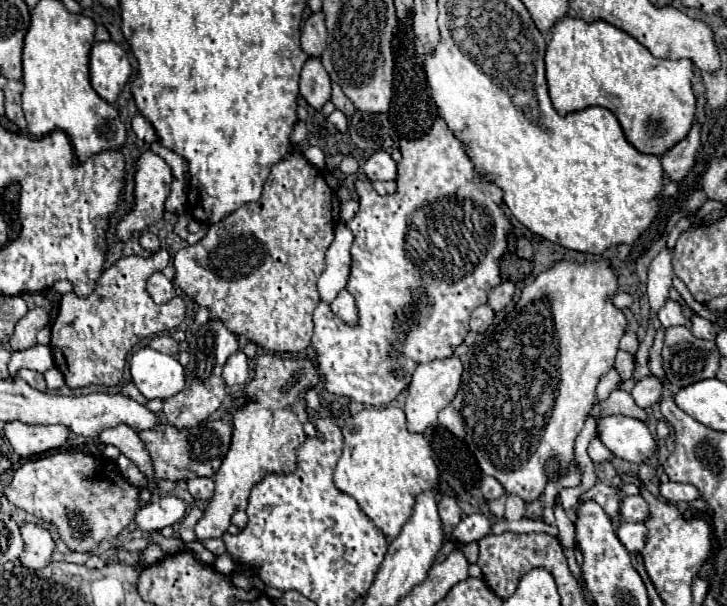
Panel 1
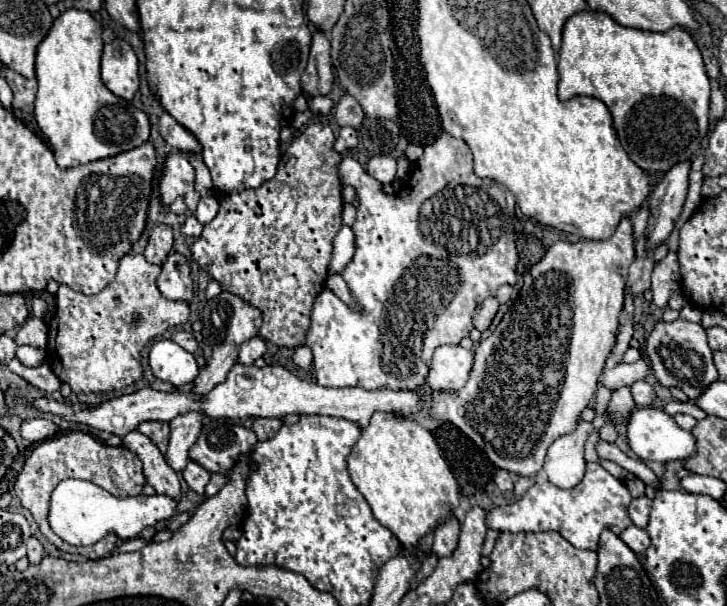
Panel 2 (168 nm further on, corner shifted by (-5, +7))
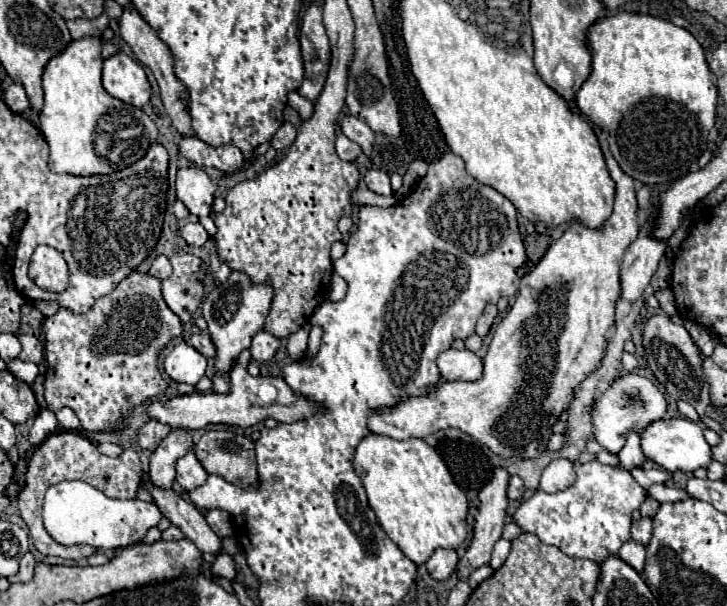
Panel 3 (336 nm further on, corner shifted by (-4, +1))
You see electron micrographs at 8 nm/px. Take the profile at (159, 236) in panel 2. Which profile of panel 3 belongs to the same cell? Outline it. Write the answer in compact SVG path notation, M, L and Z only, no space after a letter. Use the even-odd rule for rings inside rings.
M157 256L153 262L151 262L151 268L149 268L149 274L163 280L171 274L171 264L169 264L169 258L167 256Z

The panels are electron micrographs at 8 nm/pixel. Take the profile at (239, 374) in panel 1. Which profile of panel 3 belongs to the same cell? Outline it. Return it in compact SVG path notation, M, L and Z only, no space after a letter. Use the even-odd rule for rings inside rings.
M259 332L253 336L253 342L251 342L251 358L257 360L257 362L265 362L269 358L275 356L279 348L279 340L275 336L271 336L269 332Z

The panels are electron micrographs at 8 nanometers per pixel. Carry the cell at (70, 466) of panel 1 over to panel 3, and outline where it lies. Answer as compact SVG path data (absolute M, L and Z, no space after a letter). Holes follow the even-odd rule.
M59 432L51 434L43 444L37 446L37 452L29 460L27 474L25 474L25 488L17 496L17 508L21 512L21 518L25 520L29 534L33 536L35 548L43 556L61 556L61 558L71 558L71 560L85 560L93 554L97 554L97 548L91 546L71 546L63 548L61 544L55 544L47 530L43 528L41 522L41 506L43 506L43 496L49 486L61 482L61 480L83 480L95 486L101 492L107 492L107 498L121 498L121 500L131 500L137 496L139 484L141 484L141 460L135 450L123 450L119 456L105 456L97 450L93 442L83 438L77 432Z

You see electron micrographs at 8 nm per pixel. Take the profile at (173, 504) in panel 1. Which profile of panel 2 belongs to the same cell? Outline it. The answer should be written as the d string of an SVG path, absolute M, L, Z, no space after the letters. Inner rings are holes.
M68 478L60 482L52 492L48 524L54 530L54 534L58 534L64 542L72 546L90 546L106 538L110 532L114 532L120 540L138 538L146 526L154 526L156 522L170 518L174 510L176 510L176 502L170 496L140 494L132 498L130 496L118 498L88 480Z

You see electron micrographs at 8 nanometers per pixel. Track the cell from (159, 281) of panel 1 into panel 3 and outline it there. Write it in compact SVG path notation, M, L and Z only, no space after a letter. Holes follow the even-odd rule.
M193 254L173 256L171 266L173 274L163 280L163 298L181 322L187 322L203 300L203 278L207 270L203 260Z

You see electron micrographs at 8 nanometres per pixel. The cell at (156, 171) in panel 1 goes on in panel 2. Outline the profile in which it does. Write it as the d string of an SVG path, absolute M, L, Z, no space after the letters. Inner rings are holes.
M174 152L166 158L164 176L160 180L160 194L162 202L170 206L178 196L184 198L188 210L196 210L200 194L194 190L194 168L186 156Z

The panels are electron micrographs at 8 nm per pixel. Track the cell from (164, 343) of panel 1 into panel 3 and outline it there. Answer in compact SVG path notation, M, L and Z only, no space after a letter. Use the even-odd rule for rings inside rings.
M193 334L185 340L189 346L193 346L195 350L199 350L203 356L213 358L215 356L215 346L211 344L211 338L207 334Z

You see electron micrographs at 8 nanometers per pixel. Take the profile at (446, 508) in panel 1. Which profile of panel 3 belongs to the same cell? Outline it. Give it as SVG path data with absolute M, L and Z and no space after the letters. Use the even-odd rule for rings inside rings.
M437 548L427 560L427 572L433 580L445 580L455 572L457 566L457 552L453 548Z

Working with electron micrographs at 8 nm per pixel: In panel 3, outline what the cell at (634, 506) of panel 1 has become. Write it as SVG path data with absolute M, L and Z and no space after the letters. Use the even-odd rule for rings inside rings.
M641 518L641 520L637 520L637 522L633 522L633 526L631 526L631 536L633 536L633 540L635 542L639 542L639 544L647 544L649 542L649 538L651 538L651 518Z

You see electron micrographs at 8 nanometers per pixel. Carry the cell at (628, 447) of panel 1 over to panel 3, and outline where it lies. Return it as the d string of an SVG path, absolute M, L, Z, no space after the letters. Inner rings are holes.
M663 418L651 422L641 434L641 448L647 460L655 462L669 472L695 472L697 468L707 468L711 462L711 446L705 442L699 424L687 418Z

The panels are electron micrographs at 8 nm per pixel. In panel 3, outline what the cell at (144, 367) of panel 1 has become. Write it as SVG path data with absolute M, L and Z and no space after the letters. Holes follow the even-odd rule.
M181 342L165 356L163 366L171 380L195 386L207 370L207 358L199 354L195 348Z

